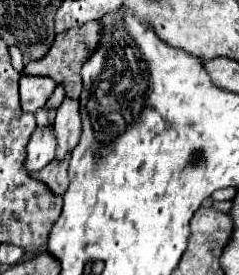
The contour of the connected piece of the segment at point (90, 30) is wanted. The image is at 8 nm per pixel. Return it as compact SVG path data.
M95 20L95 22L87 22L85 26L71 28L67 32L57 34L55 42L51 44L49 54L45 54L41 60L25 64L25 68L23 68L21 74L27 74L27 76L49 76L55 82L59 82L59 84L65 86L65 94L69 98L79 98L81 88L83 88L81 68L87 62L87 58L91 58L91 54L97 50L97 44L101 40L101 32L103 32L103 26L101 26L99 20Z

